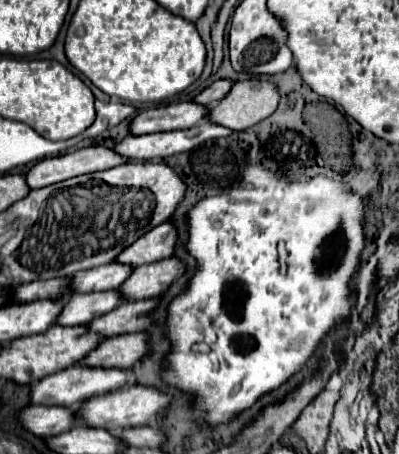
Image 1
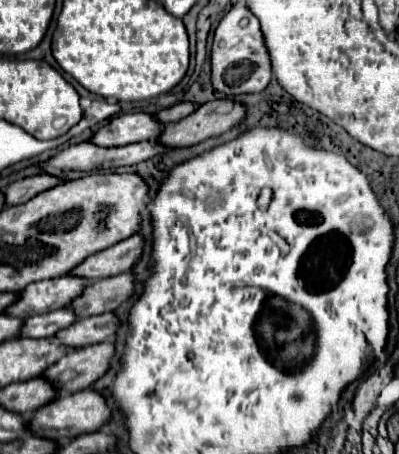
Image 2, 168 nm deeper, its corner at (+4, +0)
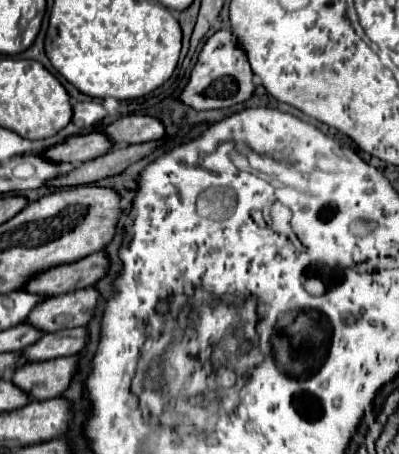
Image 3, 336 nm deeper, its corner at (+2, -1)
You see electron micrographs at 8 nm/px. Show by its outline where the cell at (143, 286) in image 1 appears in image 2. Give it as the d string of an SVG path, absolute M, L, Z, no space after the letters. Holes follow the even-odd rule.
M132 272L92 280L88 282L82 296L76 298L70 306L78 318L114 312L122 302L126 302L134 294L134 280L136 276Z

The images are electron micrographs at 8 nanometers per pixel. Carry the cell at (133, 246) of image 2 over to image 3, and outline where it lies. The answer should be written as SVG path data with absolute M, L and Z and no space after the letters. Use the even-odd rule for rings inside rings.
M92 253L86 259L78 259L74 263L64 263L58 267L50 267L50 271L40 271L32 275L22 291L52 297L64 295L74 289L86 289L102 279L108 271L108 259L104 253Z

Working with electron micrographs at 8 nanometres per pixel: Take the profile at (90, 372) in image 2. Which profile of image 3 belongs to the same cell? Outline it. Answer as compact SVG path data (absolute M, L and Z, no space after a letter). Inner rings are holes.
M60 357L52 361L26 363L12 373L12 383L30 399L46 401L62 395L76 371L78 357Z

